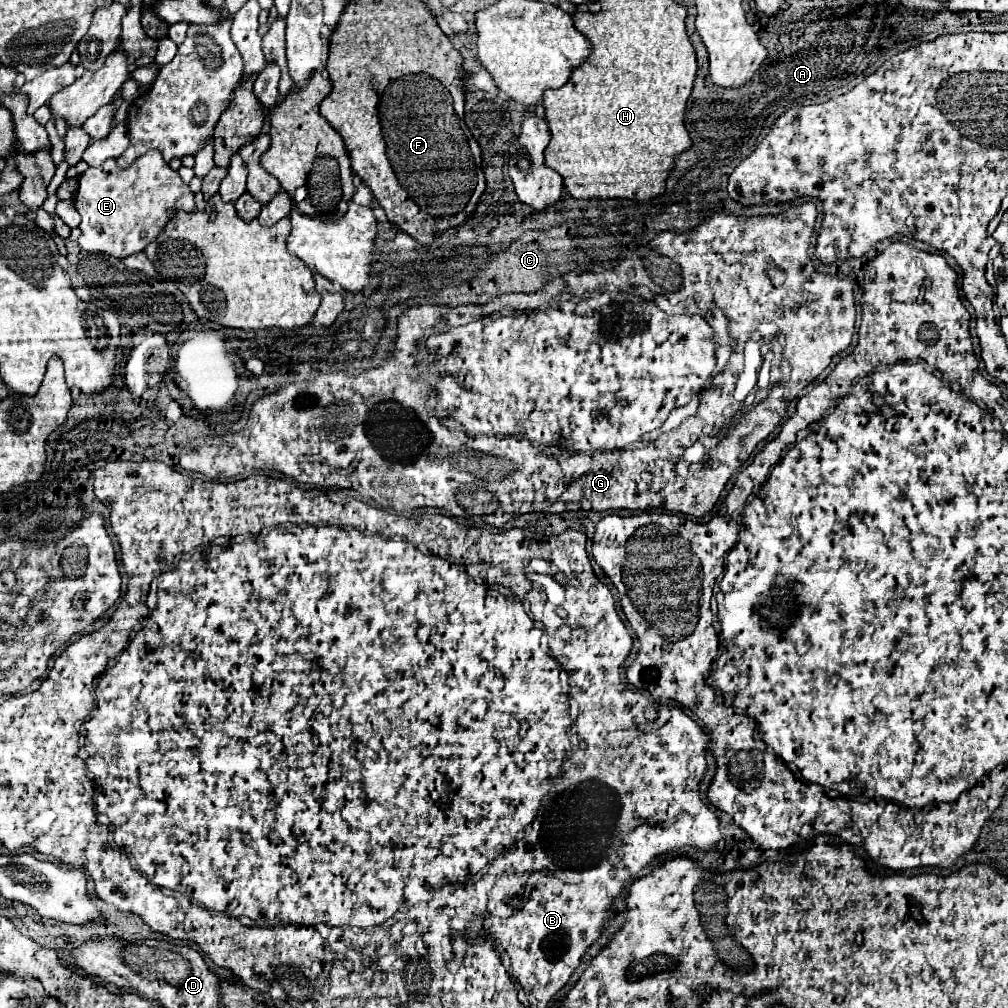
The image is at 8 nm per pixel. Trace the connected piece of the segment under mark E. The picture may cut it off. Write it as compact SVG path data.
M149 150L147 154L139 156L137 162L127 170L121 170L115 160L107 160L99 168L87 168L79 176L79 190L73 204L81 214L79 228L83 236L79 238L79 246L89 254L107 254L121 260L143 252L151 242L155 242L155 238L165 230L167 222L175 216L175 210L185 210L185 212L197 210L189 186L181 180L181 176L175 170L171 170L163 162L163 156L157 150Z

